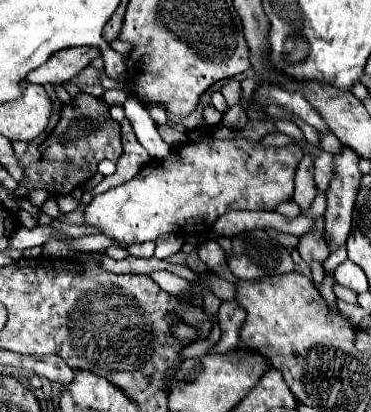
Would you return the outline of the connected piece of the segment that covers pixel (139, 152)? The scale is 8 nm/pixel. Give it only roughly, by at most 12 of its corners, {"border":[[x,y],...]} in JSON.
{"border":[[129,120],[121,122],[123,156],[117,172],[91,190],[93,196],[131,180],[151,160]]}

